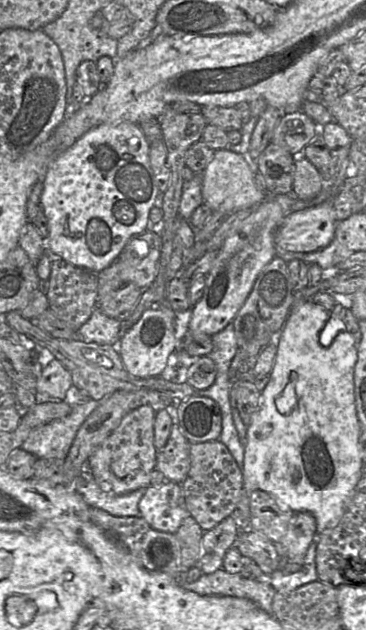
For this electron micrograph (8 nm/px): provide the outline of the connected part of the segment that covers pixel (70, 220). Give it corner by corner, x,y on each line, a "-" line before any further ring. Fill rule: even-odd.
131,122
100,124
87,131
50,164
43,179
41,204
48,223
47,250
51,255
57,255
77,267
83,267
98,273
117,259
129,241
149,229
150,210
157,202
159,202
161,207
161,197
163,194
156,185
150,165
149,151
150,142
138,124

